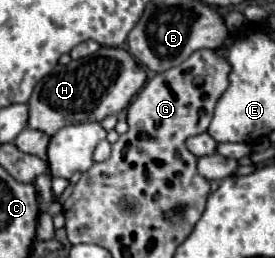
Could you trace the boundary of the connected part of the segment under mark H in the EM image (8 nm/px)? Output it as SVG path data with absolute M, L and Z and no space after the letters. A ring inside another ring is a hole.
M101 47L93 57L71 61L65 67L57 65L45 79L41 79L41 83L37 83L29 99L29 127L55 135L65 125L101 121L111 113L123 111L143 87L145 79L145 71L121 47Z

